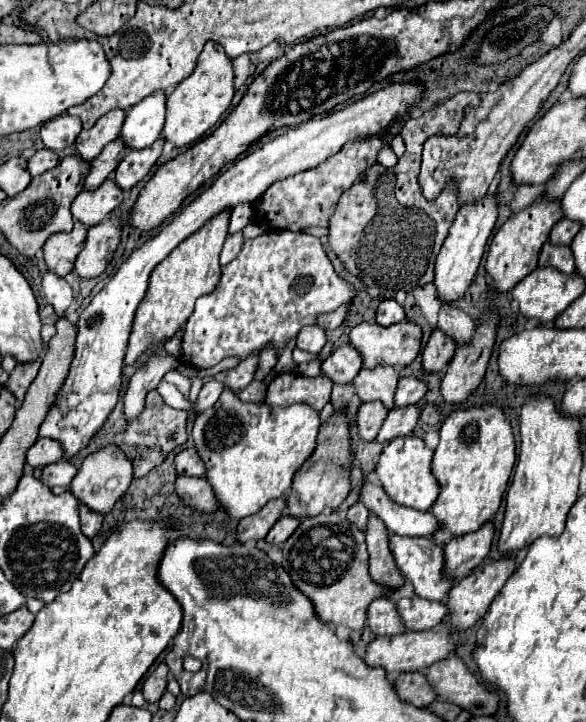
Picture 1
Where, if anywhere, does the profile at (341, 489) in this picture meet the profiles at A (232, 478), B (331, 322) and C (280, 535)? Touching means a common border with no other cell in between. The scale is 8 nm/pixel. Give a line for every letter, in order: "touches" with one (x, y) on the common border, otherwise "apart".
A: touches (304, 462)
B: apart
C: touches (292, 516)

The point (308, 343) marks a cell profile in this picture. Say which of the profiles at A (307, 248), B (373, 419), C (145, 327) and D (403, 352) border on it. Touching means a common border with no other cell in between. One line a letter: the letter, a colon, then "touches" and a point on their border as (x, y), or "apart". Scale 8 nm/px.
A: touches (303, 327)
B: apart
C: apart
D: apart

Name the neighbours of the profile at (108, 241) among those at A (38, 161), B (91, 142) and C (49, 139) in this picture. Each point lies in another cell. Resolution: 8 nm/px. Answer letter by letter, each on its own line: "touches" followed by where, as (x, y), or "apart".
A: apart
B: apart
C: apart

